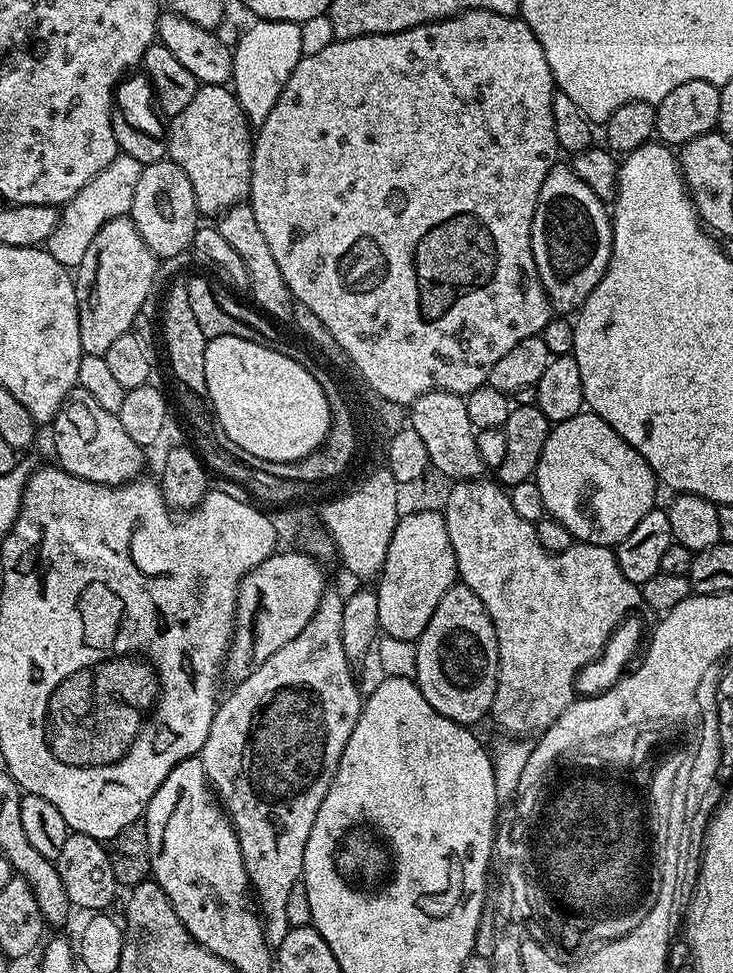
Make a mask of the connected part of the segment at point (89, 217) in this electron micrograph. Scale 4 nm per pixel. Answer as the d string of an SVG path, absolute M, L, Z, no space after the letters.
M120 152L115 156L110 166L94 174L94 178L90 178L90 182L86 182L86 186L82 186L82 190L78 190L78 194L74 194L74 198L63 205L60 227L49 238L46 251L58 258L58 262L62 262L65 268L75 269L86 255L90 242L94 242L94 234L98 234L98 230L102 230L106 222L131 213L134 206L134 189L138 187L138 178L142 178L143 169L144 164L139 155Z

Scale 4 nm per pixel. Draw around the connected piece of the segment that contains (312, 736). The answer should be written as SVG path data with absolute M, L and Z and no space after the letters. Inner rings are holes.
M332 590L325 591L322 602L318 604L318 610L314 610L314 618L310 618L310 622L306 622L306 630L302 630L302 634L298 634L298 638L294 638L294 642L286 642L286 646L282 646L282 650L270 654L270 658L266 658L266 662L262 662L262 666L258 666L258 670L254 670L254 674L239 681L233 687L236 689L228 697L225 695L219 701L214 714L214 722L210 724L210 734L206 738L203 750L198 754L208 775L208 783L212 785L224 811L227 812L228 818L232 822L232 829L236 832L238 846L242 850L242 862L246 866L248 883L254 889L254 896L258 901L258 911L264 922L264 937L268 947L273 950L277 950L281 946L289 930L286 922L286 901L290 890L294 890L294 886L301 883L304 875L306 838L310 838L310 830L314 826L314 818L322 806L322 798L326 798L326 790L330 790L330 782L338 770L342 750L346 750L346 742L350 742L350 734L354 734L354 726L360 717L362 692L360 696L360 688L356 685L355 678L352 677L353 661L346 658L346 649L342 646L343 605L343 595L335 596Z

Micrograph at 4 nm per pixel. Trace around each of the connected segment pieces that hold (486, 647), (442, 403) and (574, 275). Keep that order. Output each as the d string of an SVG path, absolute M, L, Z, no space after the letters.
M459 582L446 590L415 646L418 670L414 679L438 714L473 726L491 713L498 682L498 642L490 614L474 590Z
M427 392L422 394L410 406L410 427L418 430L418 435L422 437L422 443L426 446L429 465L435 471L437 468L442 475L449 476L449 481L474 480L485 475L484 456L476 449L476 436L478 436L478 432L470 422L470 414L466 414L465 397L453 392Z
M558 162L546 174L546 182L542 182L542 190L538 194L538 206L534 210L534 218L530 222L532 253L538 270L540 285L548 295L551 307L557 313L575 313L586 302L586 298L598 286L604 276L612 257L612 221L605 201L600 200L578 174L572 172L567 163Z

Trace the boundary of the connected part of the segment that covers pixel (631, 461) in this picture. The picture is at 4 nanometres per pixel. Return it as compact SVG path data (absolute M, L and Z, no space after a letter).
M591 410L580 412L561 424L552 424L546 446L542 450L542 458L536 467L534 485L540 491L540 500L549 517L558 521L566 530L570 530L573 541L581 544L597 544L598 546L615 546L621 544L657 507L656 488L658 481L656 475L650 470L646 458L634 450L622 439L606 421Z

